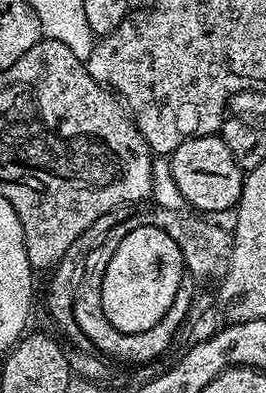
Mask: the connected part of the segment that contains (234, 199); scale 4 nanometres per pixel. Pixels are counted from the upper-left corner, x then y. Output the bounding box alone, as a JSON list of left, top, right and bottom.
[170,134,246,216]

